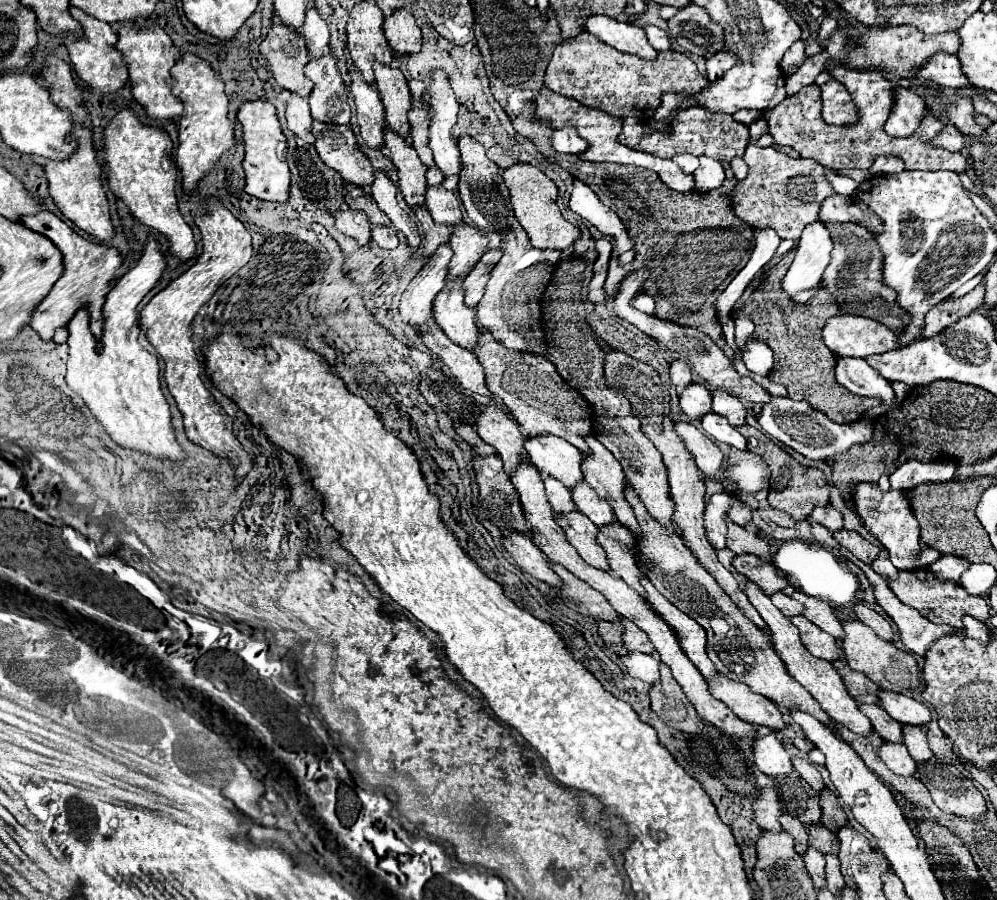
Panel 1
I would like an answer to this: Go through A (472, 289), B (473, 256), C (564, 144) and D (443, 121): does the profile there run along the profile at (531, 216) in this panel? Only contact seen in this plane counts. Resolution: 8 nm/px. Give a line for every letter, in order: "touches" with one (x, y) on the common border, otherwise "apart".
A: apart
B: apart
C: apart
D: apart

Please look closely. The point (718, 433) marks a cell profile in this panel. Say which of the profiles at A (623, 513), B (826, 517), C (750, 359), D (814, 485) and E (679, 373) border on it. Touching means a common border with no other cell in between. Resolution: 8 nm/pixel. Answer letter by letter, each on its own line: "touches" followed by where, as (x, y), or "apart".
A: apart
B: apart
C: apart
D: touches (742, 436)
E: apart

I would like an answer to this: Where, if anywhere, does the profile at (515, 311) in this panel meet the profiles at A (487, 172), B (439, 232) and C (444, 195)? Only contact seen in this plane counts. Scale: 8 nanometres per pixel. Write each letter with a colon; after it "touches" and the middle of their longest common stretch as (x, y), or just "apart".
A: touches (508, 228)
B: apart
C: apart

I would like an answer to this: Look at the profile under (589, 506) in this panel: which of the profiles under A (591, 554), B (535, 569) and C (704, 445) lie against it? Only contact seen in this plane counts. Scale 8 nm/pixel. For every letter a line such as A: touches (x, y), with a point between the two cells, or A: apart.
A: touches (588, 518)
B: apart
C: apart

